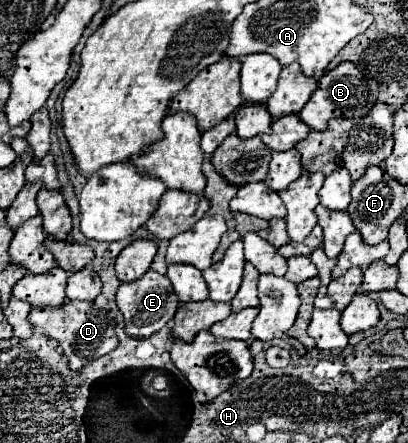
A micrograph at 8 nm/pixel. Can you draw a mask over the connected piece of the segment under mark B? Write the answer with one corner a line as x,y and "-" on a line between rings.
341,62
337,68
329,70
321,80
319,88
313,92
309,102
299,112
299,118
313,130
325,130
331,118
361,118
377,102
377,84
375,80
365,78
353,62

